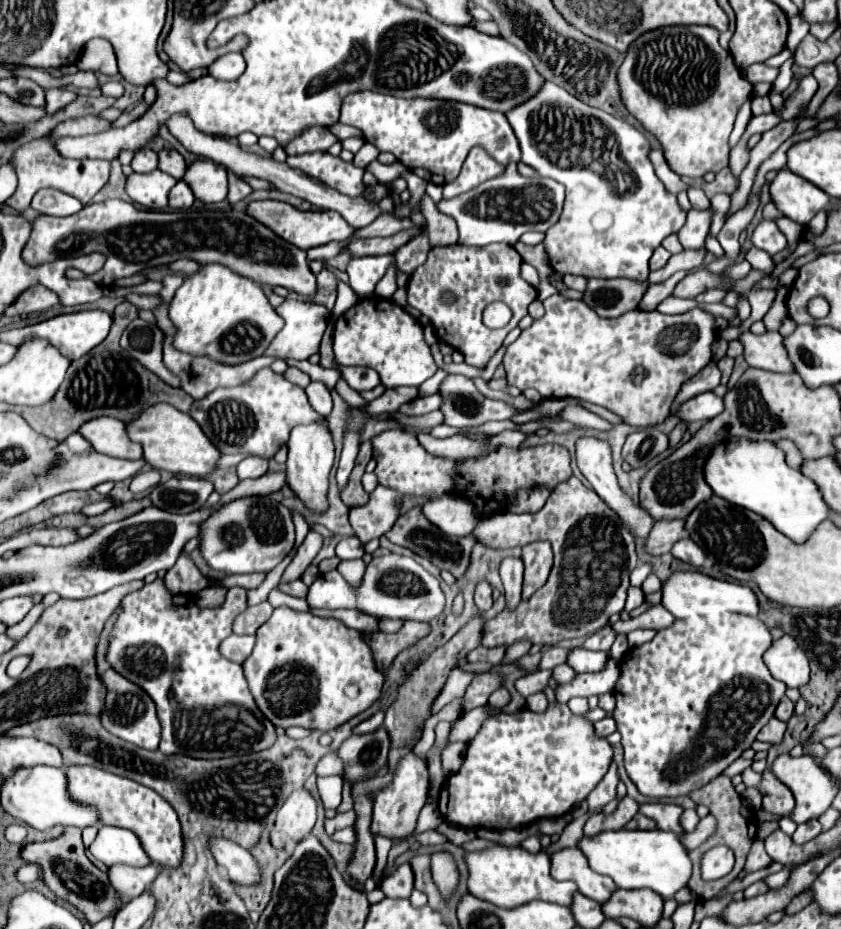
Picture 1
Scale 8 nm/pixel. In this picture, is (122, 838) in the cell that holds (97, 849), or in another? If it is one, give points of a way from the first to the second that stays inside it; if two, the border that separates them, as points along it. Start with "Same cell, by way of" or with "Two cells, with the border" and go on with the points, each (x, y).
Same cell, by way of (110, 845)

